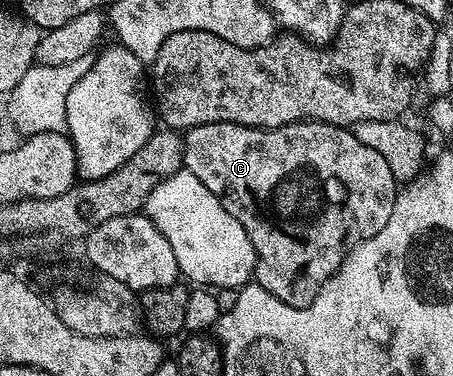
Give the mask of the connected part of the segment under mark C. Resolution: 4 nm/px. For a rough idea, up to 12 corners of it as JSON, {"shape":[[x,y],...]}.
{"shape":[[222,121],[188,169],[245,227],[254,284],[307,305],[397,182],[350,128]]}

